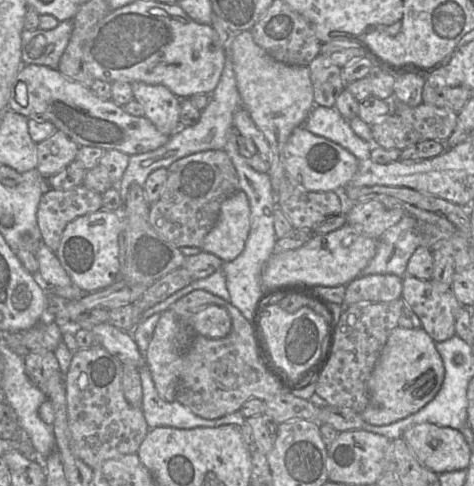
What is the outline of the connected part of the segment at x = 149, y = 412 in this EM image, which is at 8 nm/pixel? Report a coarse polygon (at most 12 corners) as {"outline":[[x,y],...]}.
{"outline":[[147,364],[139,369],[142,411],[149,429],[242,426],[236,411],[204,419],[183,404],[162,400]]}

